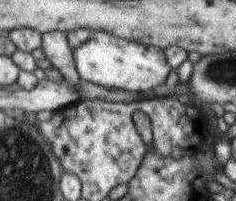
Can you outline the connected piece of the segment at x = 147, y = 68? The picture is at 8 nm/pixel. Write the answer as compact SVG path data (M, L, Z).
M105 32L95 33L73 53L80 78L108 88L141 92L163 85L169 75L170 62L159 46L124 40Z

